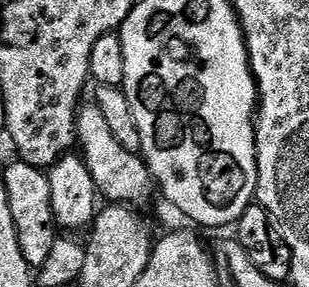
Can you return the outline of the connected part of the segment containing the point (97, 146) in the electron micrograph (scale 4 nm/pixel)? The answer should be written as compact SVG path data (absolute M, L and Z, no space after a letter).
M86 103L79 108L76 129L81 156L86 162L88 171L92 171L92 183L96 183L99 194L110 203L129 203L134 207L142 207L142 204L149 199L150 192L155 192L156 189L145 157L126 150L117 141L97 103Z

